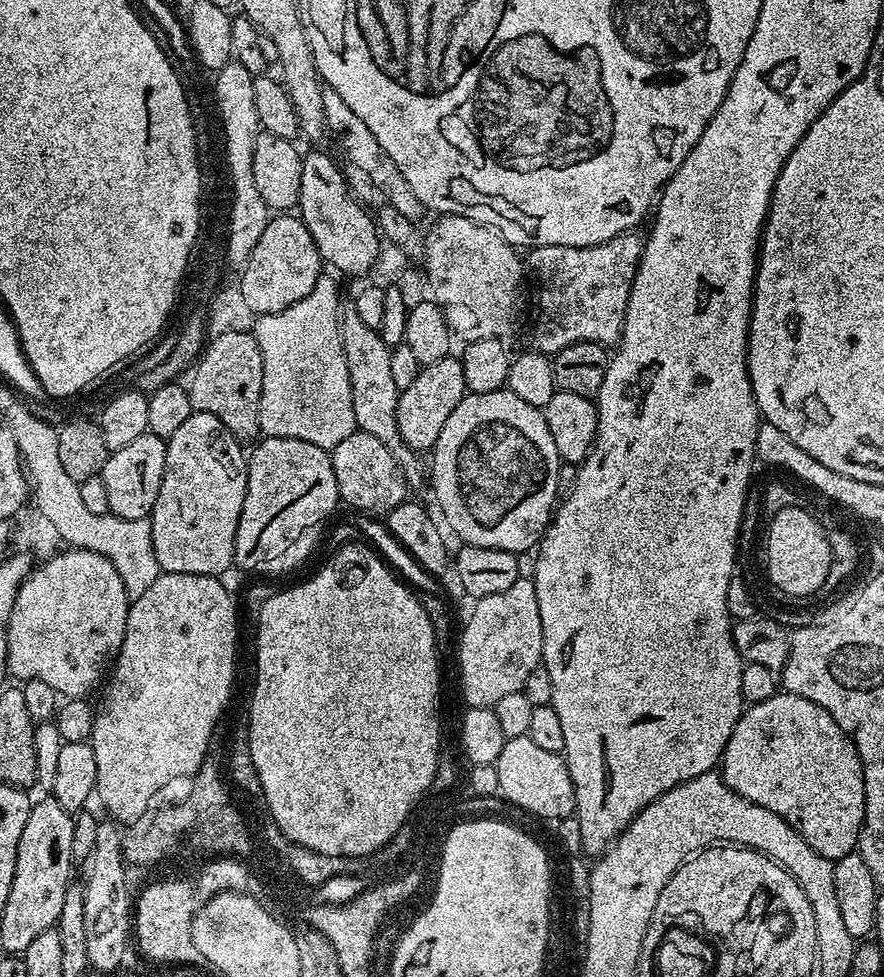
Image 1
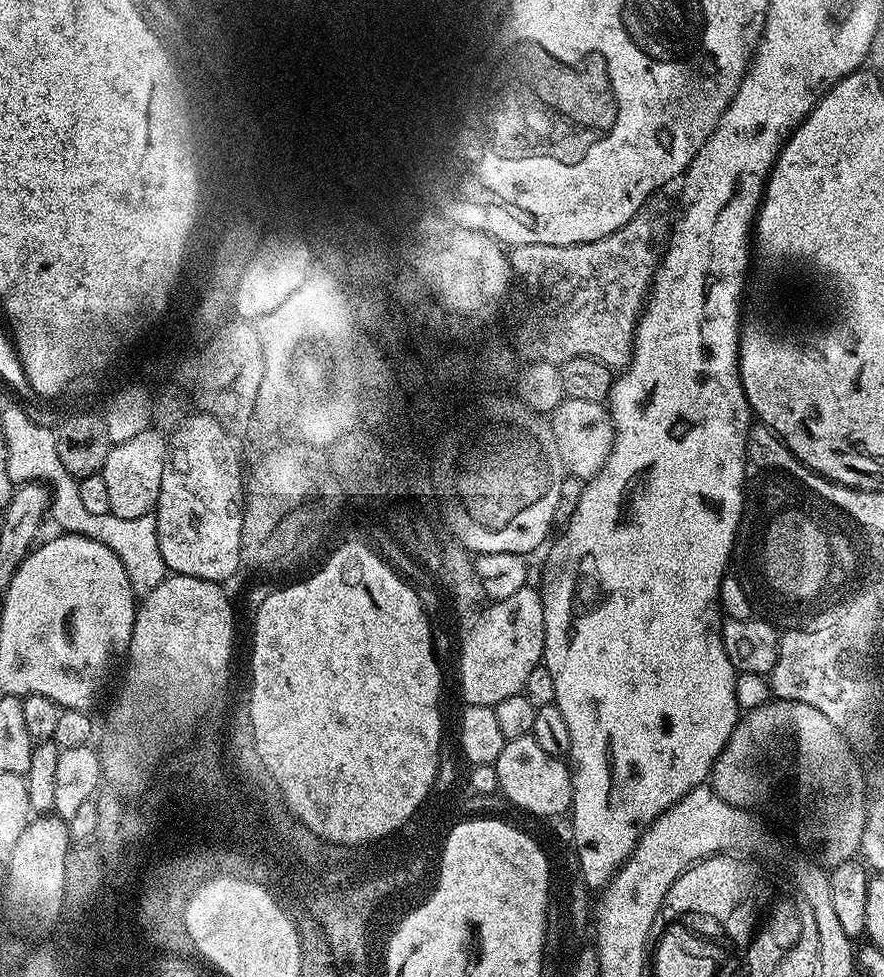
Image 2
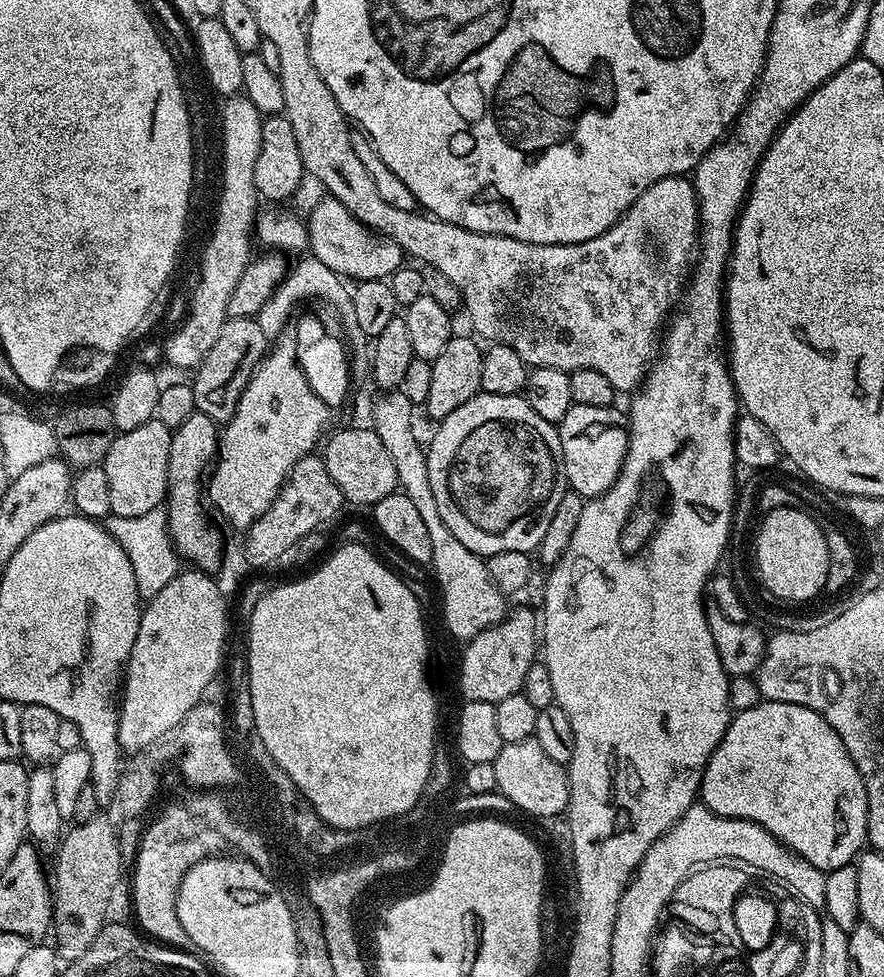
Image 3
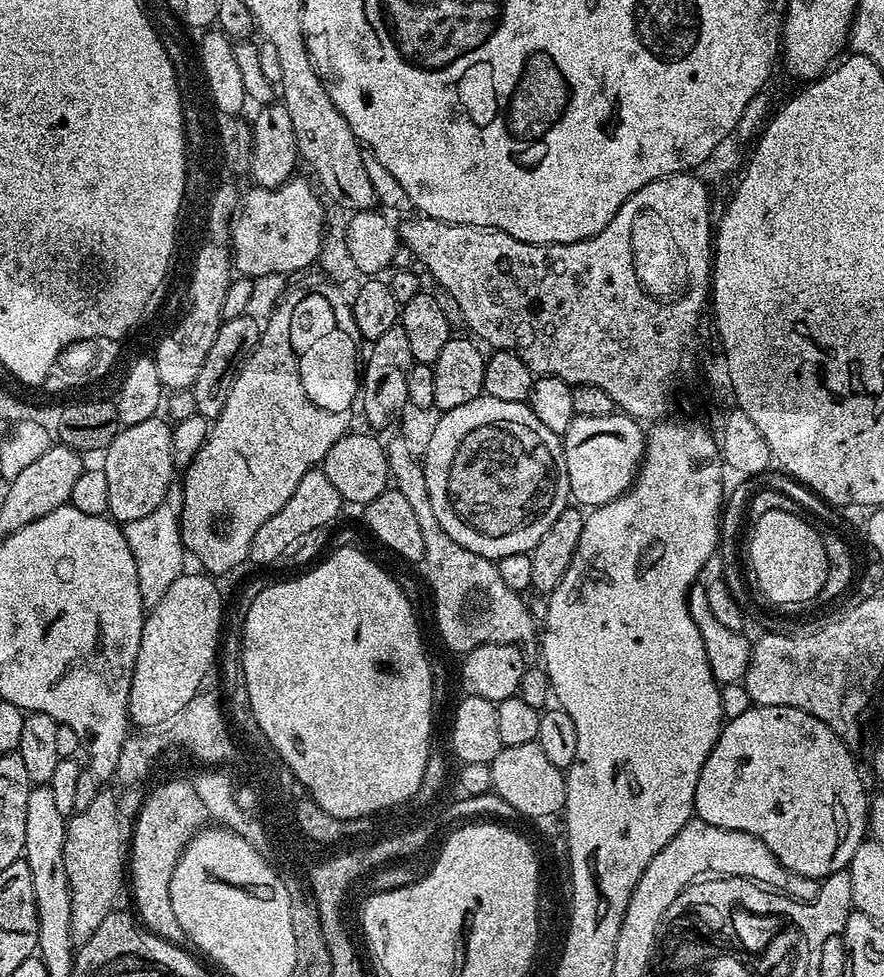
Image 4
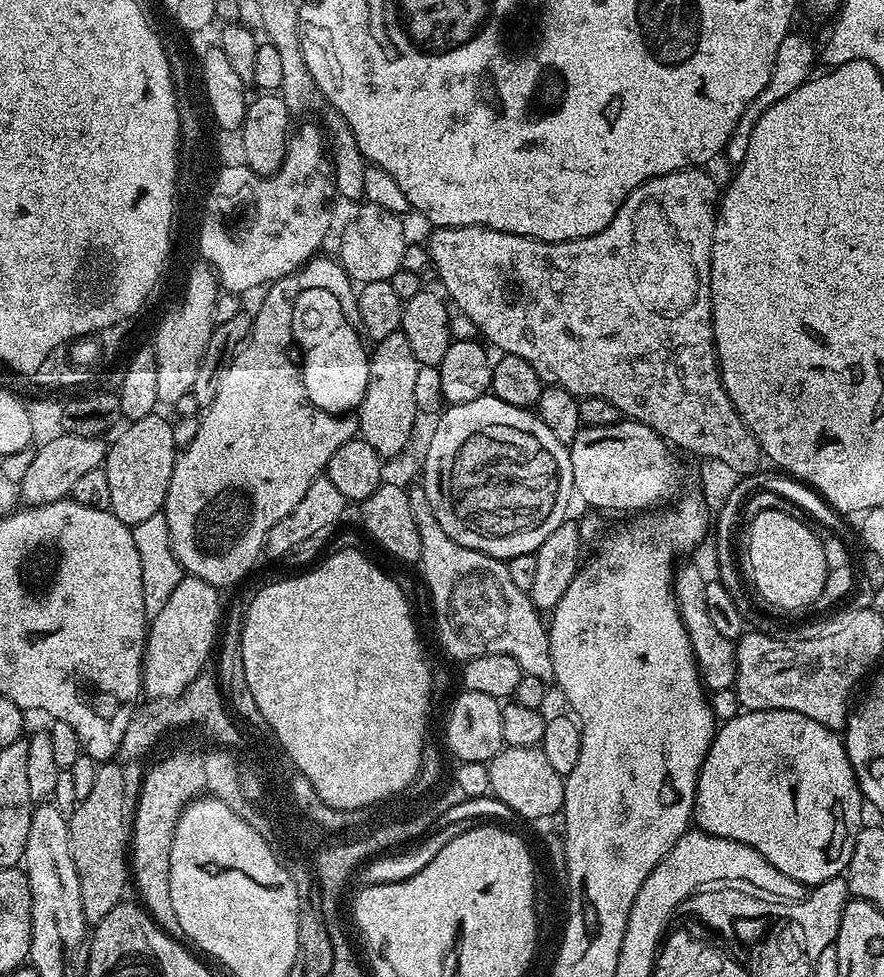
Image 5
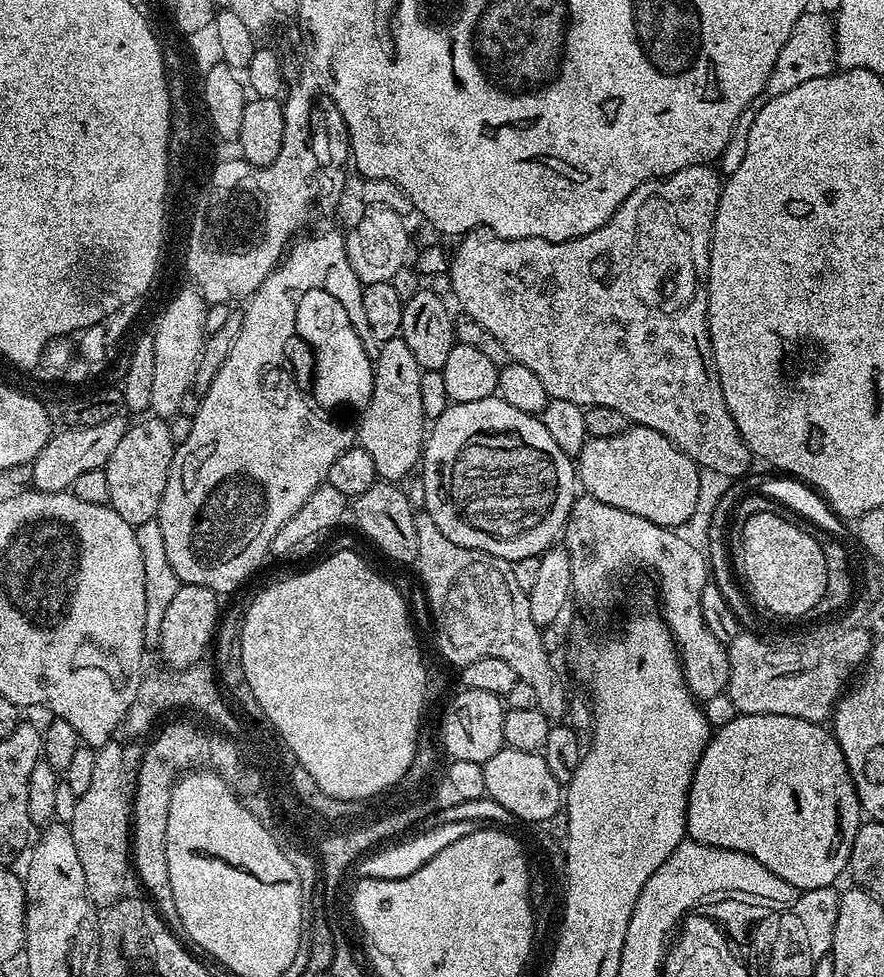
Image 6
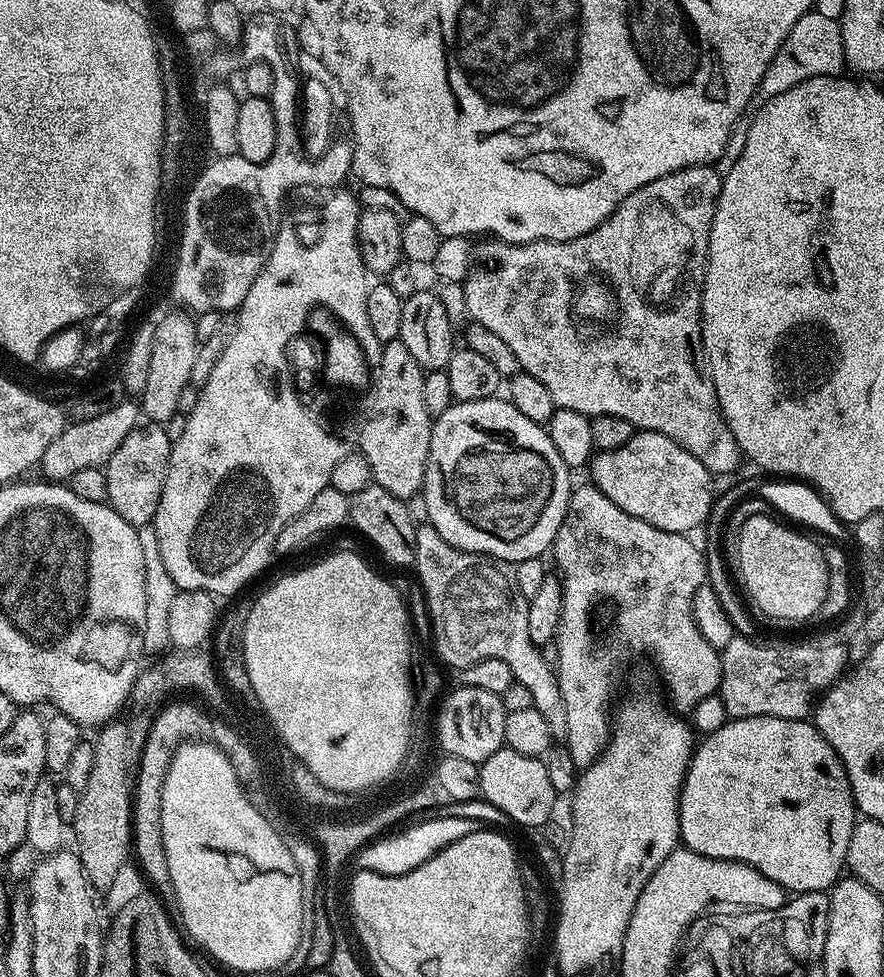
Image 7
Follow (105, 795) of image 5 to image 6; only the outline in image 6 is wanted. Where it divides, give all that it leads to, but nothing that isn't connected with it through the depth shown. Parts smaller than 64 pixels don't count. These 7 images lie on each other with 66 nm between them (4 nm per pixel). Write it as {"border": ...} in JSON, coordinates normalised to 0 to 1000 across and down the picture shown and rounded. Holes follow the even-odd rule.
{"border":[[[123,759],[112,767],[106,780],[106,796],[97,813],[86,817],[84,837],[79,840],[84,870],[93,881],[93,895],[97,895],[97,911],[110,930],[117,931],[141,916],[140,908],[147,901],[147,844],[149,841],[149,816],[154,814],[154,788],[161,777],[157,769],[140,762]]]}

